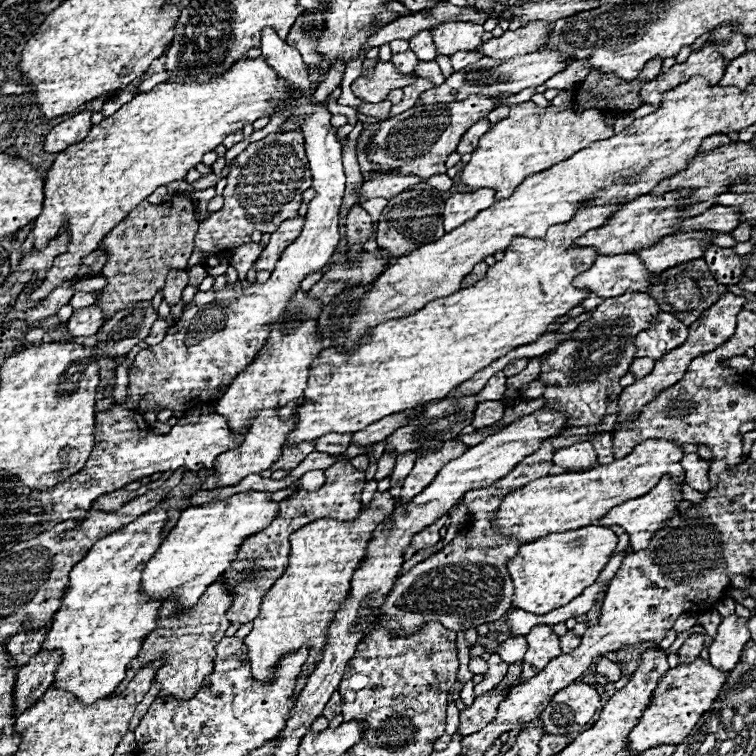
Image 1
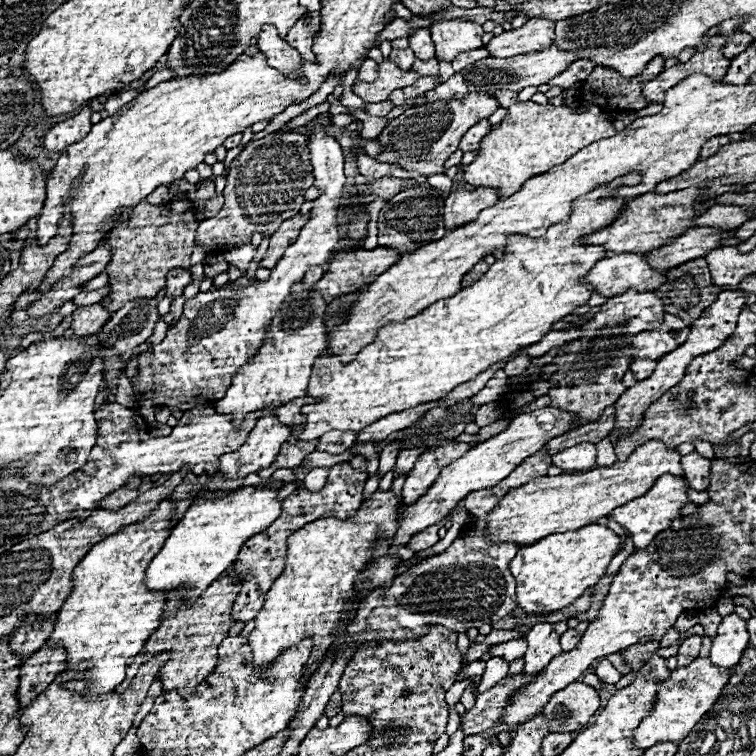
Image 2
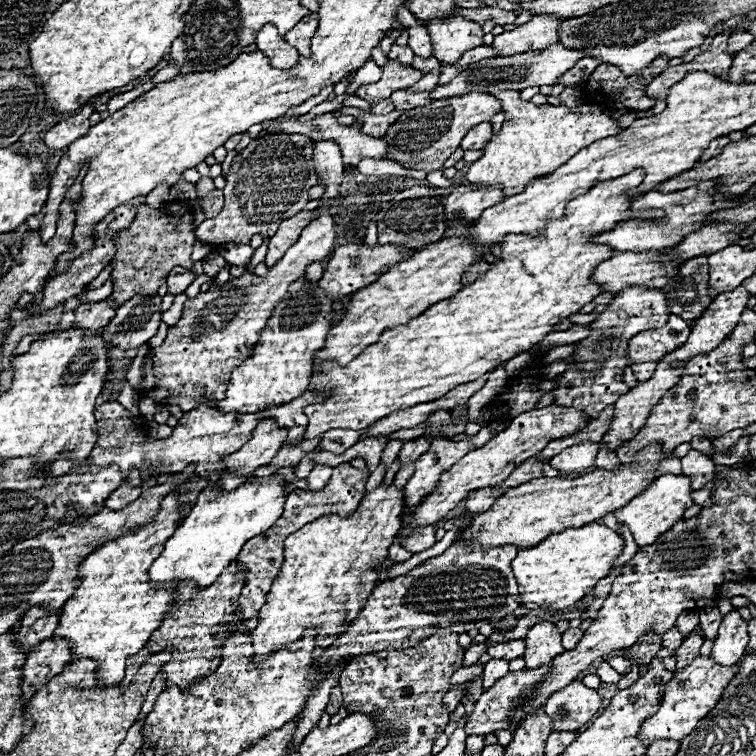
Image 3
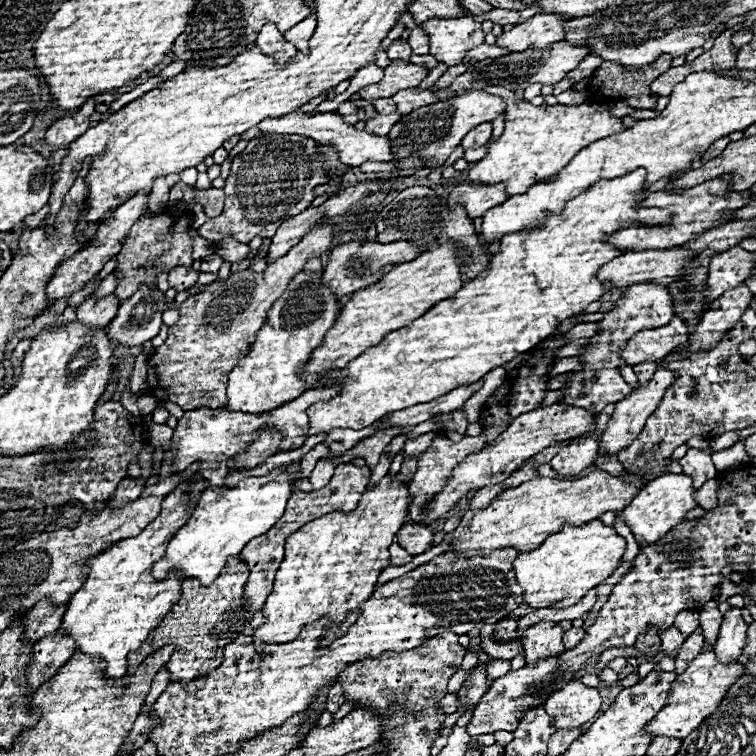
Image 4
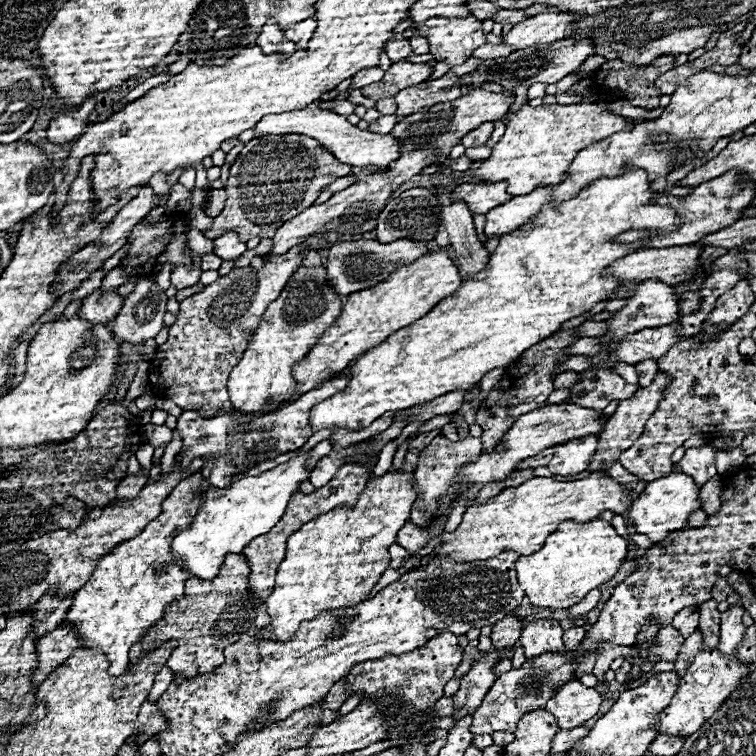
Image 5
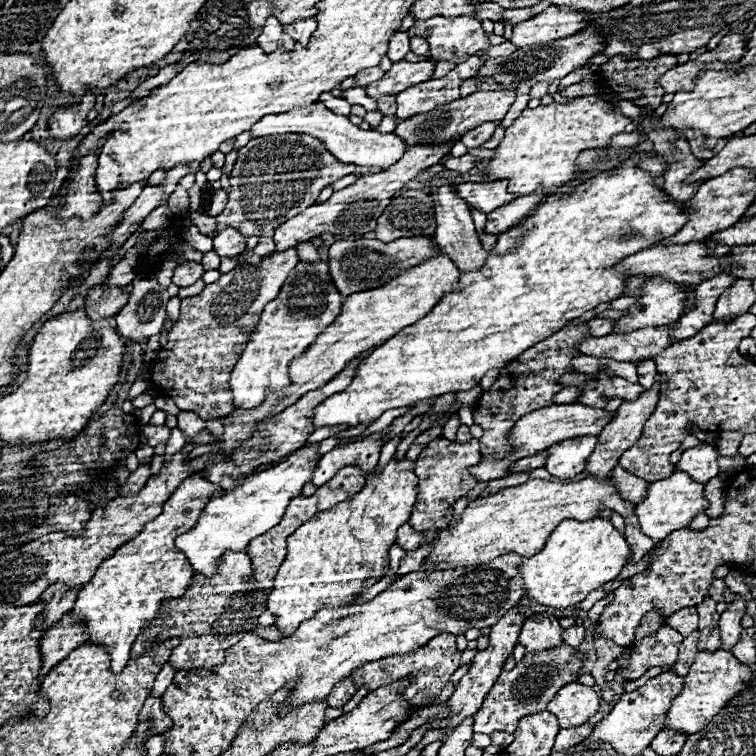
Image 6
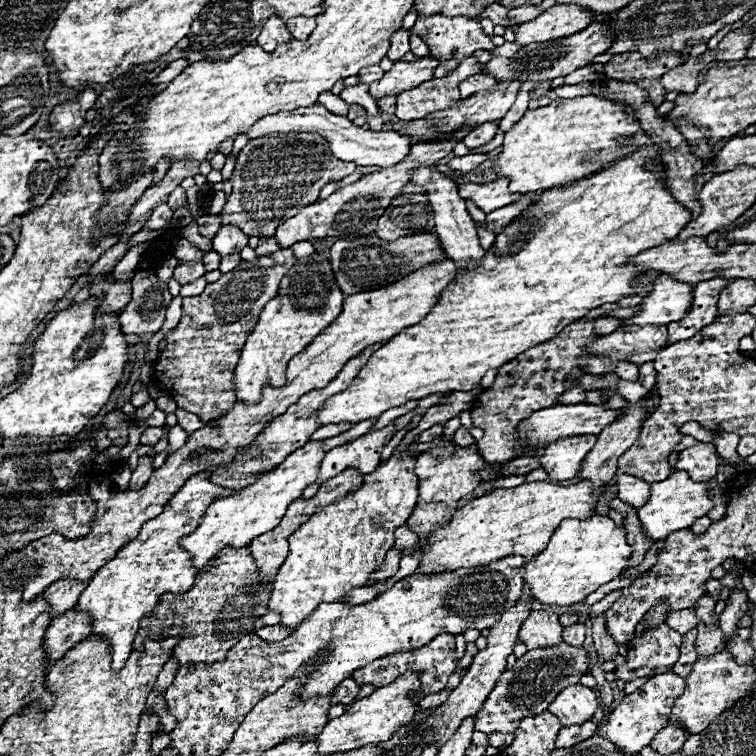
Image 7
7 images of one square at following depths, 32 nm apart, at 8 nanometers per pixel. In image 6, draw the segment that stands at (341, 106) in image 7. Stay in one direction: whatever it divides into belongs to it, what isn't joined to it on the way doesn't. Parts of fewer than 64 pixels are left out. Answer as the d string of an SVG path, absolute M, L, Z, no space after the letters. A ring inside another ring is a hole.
M324 92L320 95L319 101L321 101L326 108L338 115L347 116L347 112L350 112L352 105L350 105L343 98L334 97L330 92Z

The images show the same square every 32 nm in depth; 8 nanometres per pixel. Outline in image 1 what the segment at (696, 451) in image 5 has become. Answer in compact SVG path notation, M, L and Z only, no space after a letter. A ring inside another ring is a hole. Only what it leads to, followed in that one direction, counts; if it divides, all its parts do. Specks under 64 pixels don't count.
M686 454L682 458L682 468L686 472L686 484L692 486L698 492L708 492L710 482L708 482L708 470L710 470L710 460L702 460L698 454Z

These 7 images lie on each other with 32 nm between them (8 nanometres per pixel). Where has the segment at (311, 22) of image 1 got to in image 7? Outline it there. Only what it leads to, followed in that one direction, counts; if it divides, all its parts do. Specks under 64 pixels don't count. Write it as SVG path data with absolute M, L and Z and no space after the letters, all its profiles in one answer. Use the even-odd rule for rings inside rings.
M296 16L294 20L288 20L286 26L290 28L292 38L306 40L310 36L310 32L316 28L316 20L310 18L310 16Z

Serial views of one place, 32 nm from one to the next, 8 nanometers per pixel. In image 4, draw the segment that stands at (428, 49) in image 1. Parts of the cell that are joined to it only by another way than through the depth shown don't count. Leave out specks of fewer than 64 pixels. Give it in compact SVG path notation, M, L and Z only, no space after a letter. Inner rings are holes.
M412 28L410 30L410 38L408 38L408 44L412 46L414 54L430 54L430 42L428 42L428 36L422 34L420 28Z

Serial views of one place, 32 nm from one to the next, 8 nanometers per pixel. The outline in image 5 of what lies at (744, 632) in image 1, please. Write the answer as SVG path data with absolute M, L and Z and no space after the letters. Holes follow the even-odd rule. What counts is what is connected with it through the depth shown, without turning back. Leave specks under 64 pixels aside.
M730 604L726 612L722 612L720 620L720 644L718 650L724 654L734 656L738 644L744 638L744 626L742 626L742 616L744 616L744 606L742 604Z

